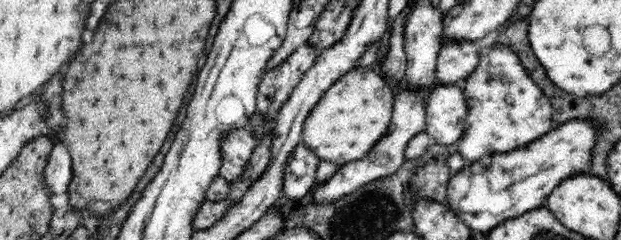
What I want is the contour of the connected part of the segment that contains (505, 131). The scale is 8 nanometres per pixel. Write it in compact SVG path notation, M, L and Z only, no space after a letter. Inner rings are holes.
M498 41L491 48L480 48L478 53L480 62L465 78L463 90L468 113L458 154L466 164L480 160L484 154L512 153L554 128L550 100L530 79L518 55L509 46Z

